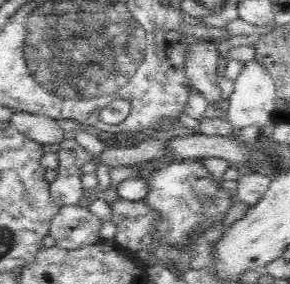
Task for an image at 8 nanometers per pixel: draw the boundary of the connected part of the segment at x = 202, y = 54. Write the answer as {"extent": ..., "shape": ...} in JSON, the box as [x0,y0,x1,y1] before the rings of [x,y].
{"extent":[185,41,221,104],"shape":[[[200,41],[188,50],[185,63],[185,74],[191,90],[203,95],[209,104],[221,99],[221,89],[217,84],[220,71],[220,54],[216,43]]]}

